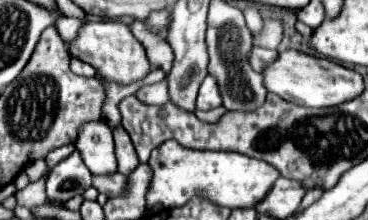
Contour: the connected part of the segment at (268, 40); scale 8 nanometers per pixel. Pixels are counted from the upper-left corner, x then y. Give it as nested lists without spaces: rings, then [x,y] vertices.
[[[265,18],[263,20],[265,26],[259,34],[253,34],[253,40],[255,40],[255,46],[261,46],[261,48],[277,48],[277,44],[281,42],[283,38],[283,28],[281,28],[281,22],[279,20],[273,20],[273,18]]]

